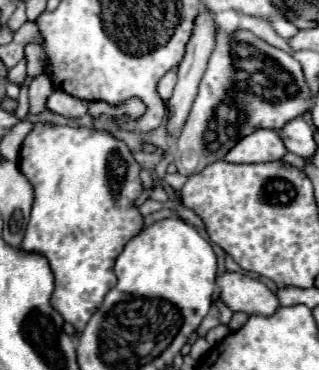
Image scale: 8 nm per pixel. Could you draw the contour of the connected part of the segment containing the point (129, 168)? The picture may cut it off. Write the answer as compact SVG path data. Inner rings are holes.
M34 123L32 131L22 143L18 161L24 175L32 181L36 193L32 215L20 247L24 251L40 251L44 257L48 257L56 279L50 303L64 317L64 321L72 323L76 331L82 331L90 315L102 303L104 295L116 285L116 275L112 271L116 257L142 229L142 215L132 207L142 193L142 183L138 177L140 165L132 157L128 145L122 139L112 137L108 131L50 123Z

